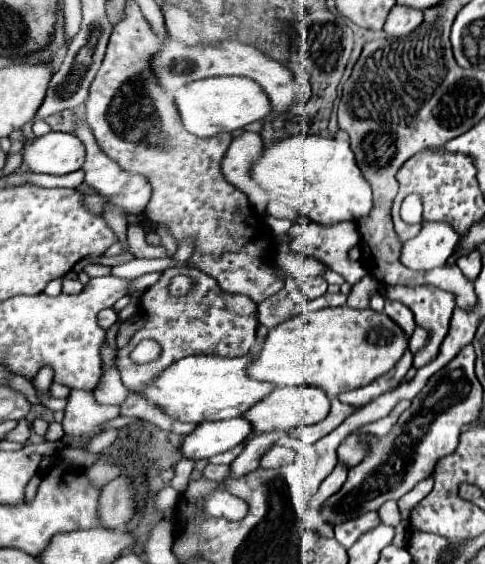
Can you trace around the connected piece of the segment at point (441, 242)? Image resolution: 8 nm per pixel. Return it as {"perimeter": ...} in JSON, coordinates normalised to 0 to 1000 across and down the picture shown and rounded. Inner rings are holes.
{"perimeter":[[[876,394],[868,411],[831,433],[827,468],[860,482],[905,475],[934,450],[942,426],[946,415],[922,394]]]}

